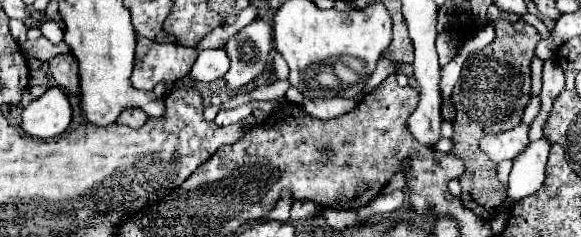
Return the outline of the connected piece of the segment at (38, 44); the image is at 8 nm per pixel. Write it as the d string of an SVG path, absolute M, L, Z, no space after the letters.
M41 36L41 38L35 40L35 42L29 42L29 40L27 40L21 50L23 50L27 56L37 56L39 60L49 60L49 58L53 58L53 56L57 56L57 54L67 54L67 52L71 52L71 48L69 48L65 42L51 44L45 36Z

